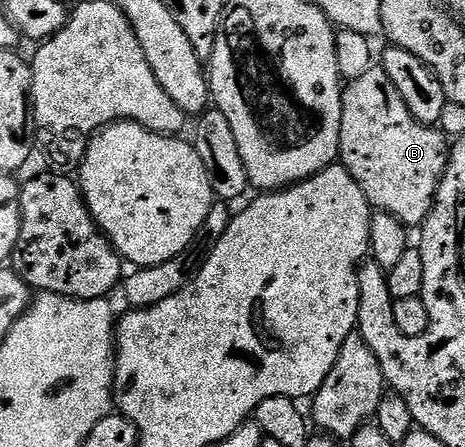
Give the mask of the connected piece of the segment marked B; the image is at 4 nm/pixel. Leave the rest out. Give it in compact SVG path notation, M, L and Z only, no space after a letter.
M372 67L344 88L339 155L341 164L357 179L361 191L365 191L372 210L393 215L405 226L419 227L434 205L435 193L447 169L449 141L438 128L421 125L413 119L409 107L405 107L405 99L389 83L389 75L385 75L382 67Z

